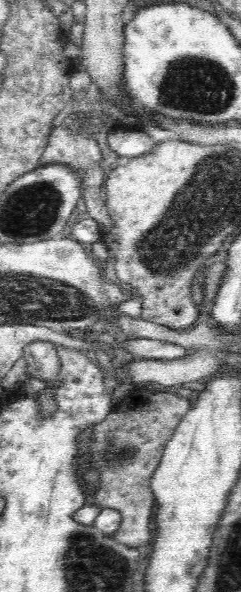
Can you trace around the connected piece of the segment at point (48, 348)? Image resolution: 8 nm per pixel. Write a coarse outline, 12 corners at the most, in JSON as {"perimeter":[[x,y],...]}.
{"perimeter":[[37,340],[25,346],[28,373],[57,380],[57,345]]}

